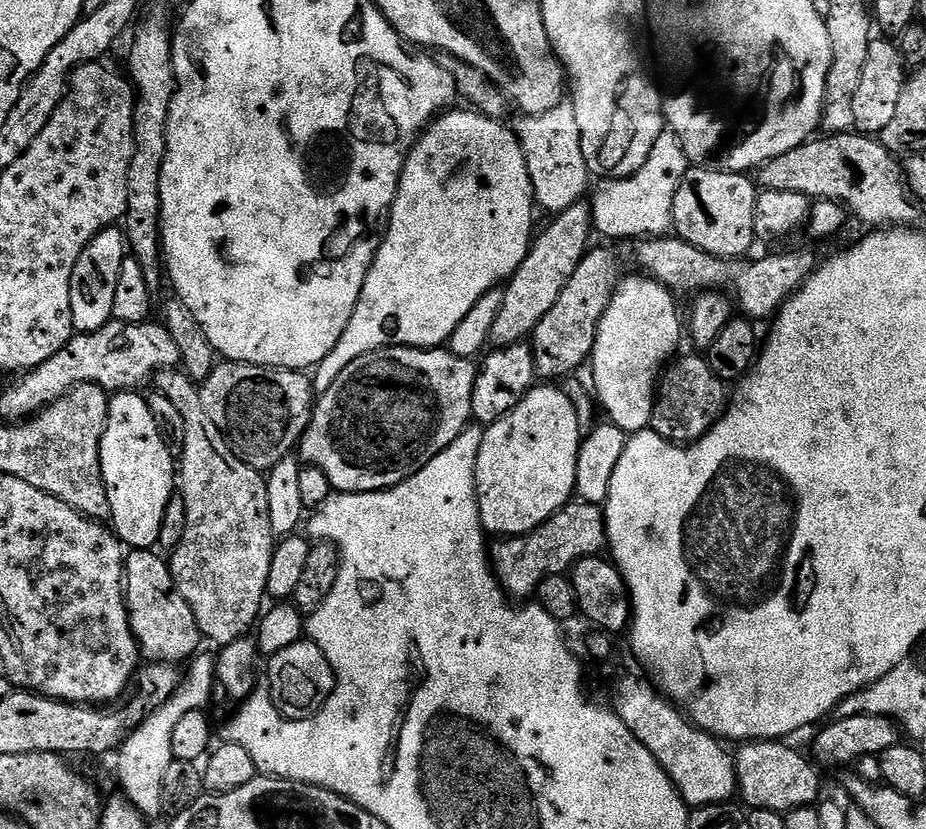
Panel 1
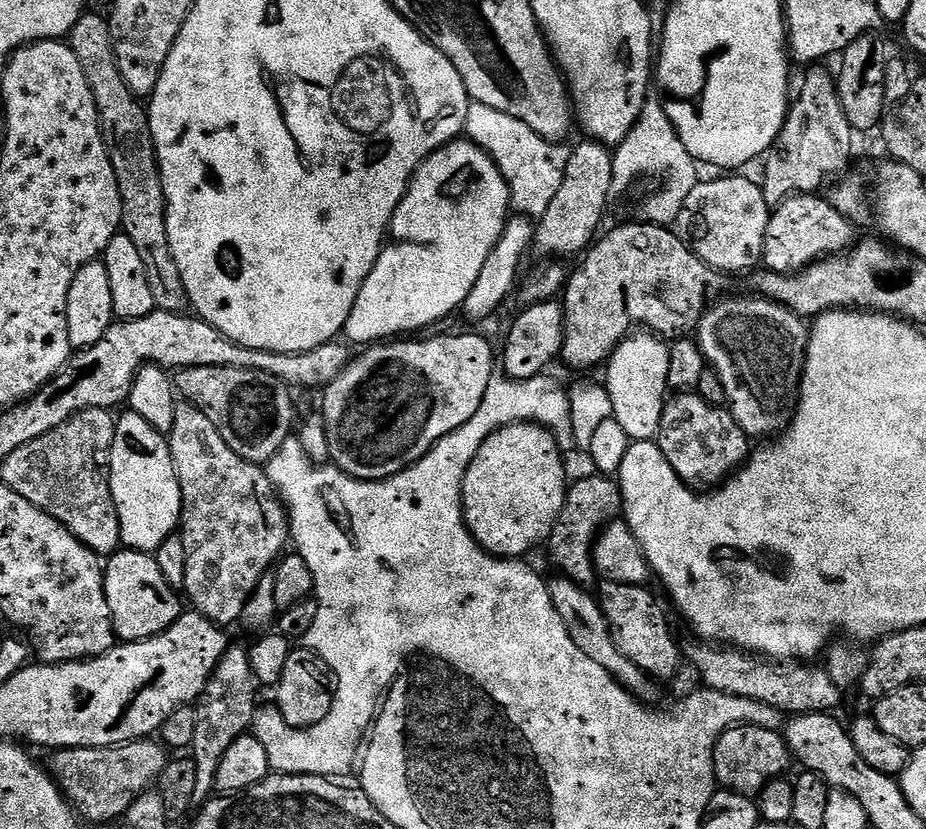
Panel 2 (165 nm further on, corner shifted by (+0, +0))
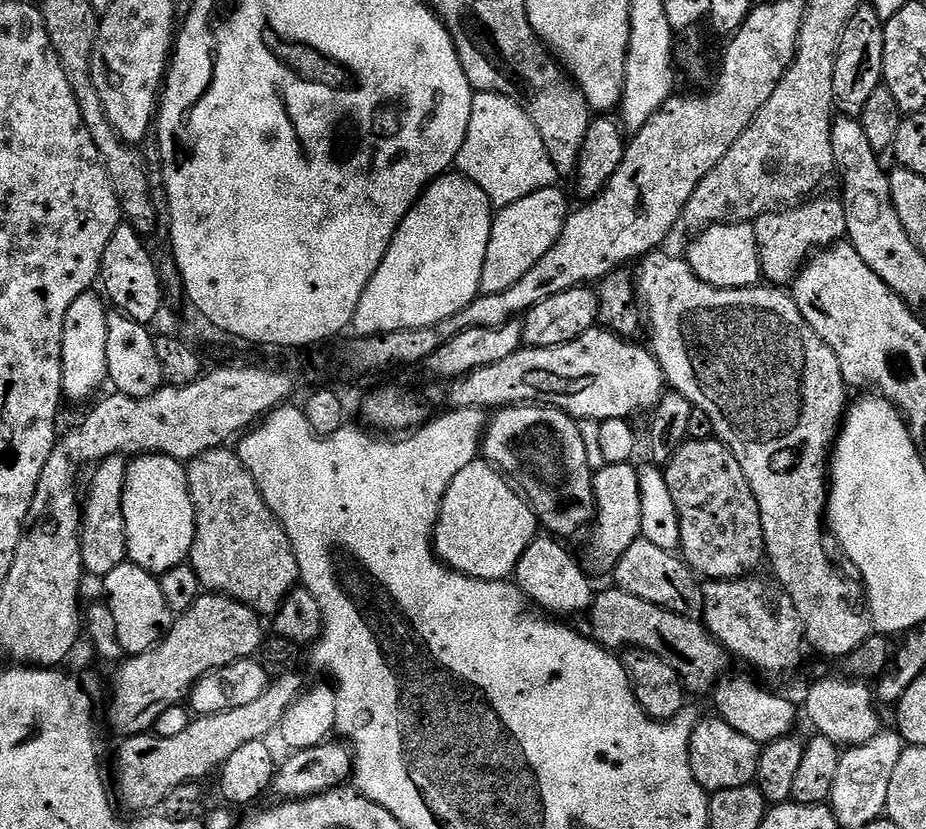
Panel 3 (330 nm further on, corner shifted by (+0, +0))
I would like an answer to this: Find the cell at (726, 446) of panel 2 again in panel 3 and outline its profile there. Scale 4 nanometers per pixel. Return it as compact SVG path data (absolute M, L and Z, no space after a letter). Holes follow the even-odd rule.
M715 438L710 440L687 439L684 441L684 445L674 454L672 461L663 469L663 474L666 486L670 490L670 498L676 507L676 517L678 518L678 526L680 527L679 551L682 553L687 564L692 567L697 577L703 578L705 581L740 580L744 577L751 577L755 573L755 568L760 563L763 565L766 560L762 514L760 513L760 507L756 501L754 490L750 490L750 482L746 478L746 474L742 474L742 466L738 462L738 458L734 458L734 454L728 449L727 444Z

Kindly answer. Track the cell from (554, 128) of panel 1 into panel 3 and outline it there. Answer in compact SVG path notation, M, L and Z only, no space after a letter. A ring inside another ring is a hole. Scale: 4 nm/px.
M493 92L473 95L466 142L462 142L462 150L458 150L454 168L459 175L482 186L496 210L518 202L518 198L526 198L526 194L551 188L558 180L554 162L550 162L550 154L546 154L546 142L542 142L542 134L530 114L526 114L518 102Z

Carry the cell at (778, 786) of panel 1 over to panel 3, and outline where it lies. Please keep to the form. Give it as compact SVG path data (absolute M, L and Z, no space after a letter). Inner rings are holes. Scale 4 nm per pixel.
M701 719L690 738L690 770L694 770L698 786L711 794L722 790L738 790L738 786L753 783L758 774L762 745L754 742L754 738L746 738L746 734L738 734L738 730L734 730L734 726L726 721L711 719Z

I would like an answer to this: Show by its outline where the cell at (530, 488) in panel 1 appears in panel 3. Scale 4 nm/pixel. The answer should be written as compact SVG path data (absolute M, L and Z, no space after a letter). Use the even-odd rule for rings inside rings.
M477 458L454 474L454 482L450 482L442 498L434 547L438 559L456 572L479 580L508 580L516 571L518 558L526 554L526 546L530 546L537 535L538 521L527 499L509 483L503 472L493 468L487 460Z

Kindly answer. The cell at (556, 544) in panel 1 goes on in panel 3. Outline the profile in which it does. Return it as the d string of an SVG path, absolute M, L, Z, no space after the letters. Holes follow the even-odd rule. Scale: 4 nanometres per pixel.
M641 538L626 549L626 554L616 563L614 579L615 587L634 594L634 598L642 598L642 602L654 602L654 606L662 606L662 610L693 618L699 617L703 610L701 581L683 555L662 550L662 546L654 546L649 540Z

